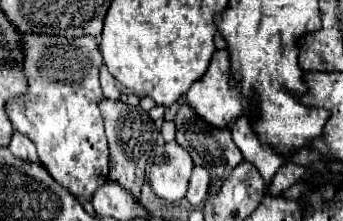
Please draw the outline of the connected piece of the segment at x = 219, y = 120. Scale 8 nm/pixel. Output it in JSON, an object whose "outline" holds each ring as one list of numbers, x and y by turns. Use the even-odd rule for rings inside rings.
{"outline":[[216,50,212,60,210,60,210,66,206,70,206,74,194,82,188,90,188,96,186,100,190,102,190,106,194,110,198,110,198,116,202,116,206,122,222,128,222,126,228,126,230,122,234,122,238,116,244,114,244,108,238,100,238,92,234,92,228,84,230,80,230,62,228,62,228,52,226,50]]}

